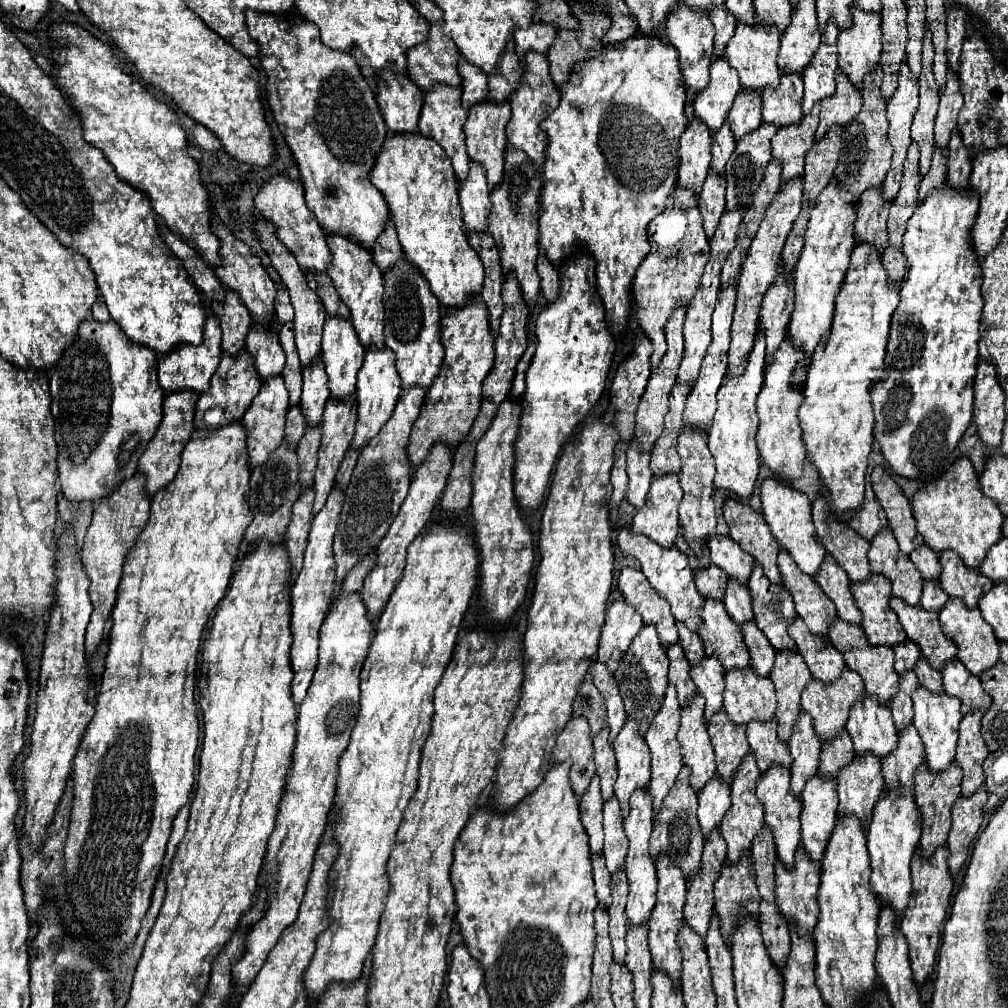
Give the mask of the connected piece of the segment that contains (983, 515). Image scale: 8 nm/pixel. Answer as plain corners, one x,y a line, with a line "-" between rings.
959,457
939,479
921,487
913,495
911,507
917,521
917,531
923,535
925,543
937,553
943,549
957,551
967,567
977,569
989,547
1001,539
1003,515
997,503
983,495
979,477
967,457

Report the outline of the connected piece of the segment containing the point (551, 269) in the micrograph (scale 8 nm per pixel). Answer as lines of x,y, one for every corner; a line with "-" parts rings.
539,249
537,255
537,273
541,277
541,291
547,297
547,301
555,301
559,293
559,269
547,259
545,251

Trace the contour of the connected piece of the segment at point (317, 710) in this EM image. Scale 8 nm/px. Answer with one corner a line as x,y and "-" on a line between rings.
373,549
345,575
339,587
339,597
331,605
321,627
319,665
313,675
313,683
307,689
307,697
299,705
293,767
287,777
287,789
281,799
275,831
271,833
265,855
265,875
261,887
267,889
271,905
265,917
249,929
245,953
237,965
233,965
235,989
239,995
243,995
249,983
255,979
283,929
297,919
313,857
321,843
327,815
333,807
333,797
337,791
337,765
339,757
349,745
349,737
359,713
359,673
371,645
371,633
375,629
375,623
369,619
367,607
361,599
363,579
371,567
375,567
375,561
377,553

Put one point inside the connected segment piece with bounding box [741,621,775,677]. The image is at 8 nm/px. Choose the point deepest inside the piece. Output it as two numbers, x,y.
762,654

